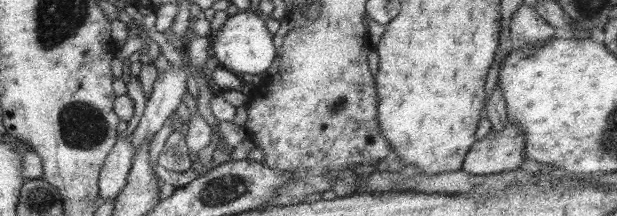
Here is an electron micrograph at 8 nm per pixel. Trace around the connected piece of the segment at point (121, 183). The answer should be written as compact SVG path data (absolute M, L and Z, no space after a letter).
M132 135L116 142L115 148L107 157L107 164L103 165L99 173L99 197L115 198L124 189L134 156Z

